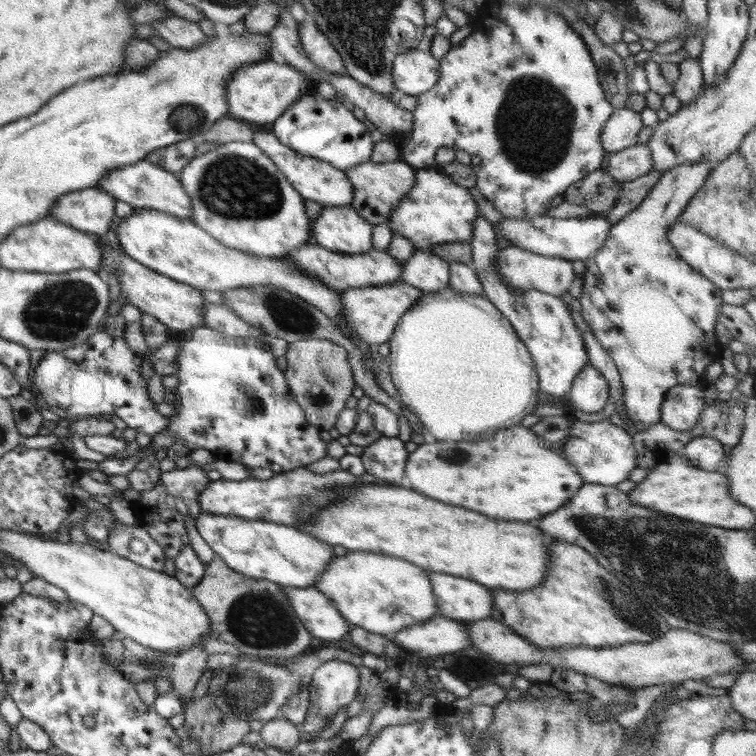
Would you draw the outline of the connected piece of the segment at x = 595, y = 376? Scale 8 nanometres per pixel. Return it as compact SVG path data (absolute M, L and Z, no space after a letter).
M592 365L584 366L573 380L570 401L574 409L580 409L595 417L606 406L609 397L608 381Z

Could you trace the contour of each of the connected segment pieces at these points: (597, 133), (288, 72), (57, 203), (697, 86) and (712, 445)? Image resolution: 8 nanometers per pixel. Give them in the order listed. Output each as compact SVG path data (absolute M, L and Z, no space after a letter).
M502 2L500 6L502 22L492 22L496 20L496 12L490 14L488 18L482 17L482 26L474 28L474 31L458 44L457 48L450 49L440 60L440 74L436 84L426 92L417 95L417 107L412 112L413 130L411 140L401 149L401 160L406 161L410 166L418 169L430 169L436 167L435 156L440 148L448 150L464 150L472 156L472 170L476 176L476 187L487 200L494 204L495 208L502 212L504 217L516 217L531 219L537 216L546 215L549 208L550 199L556 195L565 194L570 186L590 173L600 168L604 160L604 147L602 147L602 130L606 126L610 116L615 112L611 102L605 97L602 90L596 65L592 60L585 40L571 27L571 24L558 13L548 12L546 7L540 3L530 3L529 5L508 4Z
M272 60L256 61L255 63L237 68L231 74L229 83L225 86L227 113L238 120L250 120L250 124L274 123L284 110L288 110L292 103L311 89L314 91L316 84L312 79L306 79L305 74L290 64L279 64Z
M98 188L72 191L62 194L53 202L49 216L58 222L72 225L76 230L103 236L110 229L111 222L115 218L114 205L116 201L117 198Z
M688 57L679 64L680 76L673 86L673 94L688 107L703 94L703 72L699 59Z
M696 437L684 445L684 454L692 466L707 471L718 471L726 456L726 450L715 438Z

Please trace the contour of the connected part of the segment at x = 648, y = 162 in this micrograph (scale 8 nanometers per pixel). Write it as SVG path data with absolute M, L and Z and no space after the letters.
M638 143L627 147L611 154L607 172L618 182L633 181L653 170L651 155L647 145Z

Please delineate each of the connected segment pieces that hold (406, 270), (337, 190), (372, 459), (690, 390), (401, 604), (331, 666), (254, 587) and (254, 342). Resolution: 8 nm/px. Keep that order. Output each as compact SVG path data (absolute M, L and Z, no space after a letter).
M417 250L403 264L399 281L430 293L449 286L450 265L430 251Z
M255 128L254 145L260 148L270 160L277 166L280 173L284 174L290 185L304 198L310 201L319 202L322 206L342 206L352 202L354 195L354 187L345 177L345 172L334 168L329 162L316 160L316 158L308 158L304 154L298 154L294 150L290 150L288 146L280 144L270 130L261 130Z
M382 436L365 446L360 458L366 473L397 486L405 485L405 462L409 453L404 445L397 436Z
M674 386L661 404L660 421L677 431L691 429L708 406L704 392L696 386Z
M364 550L347 551L332 558L313 588L326 596L348 623L390 636L438 616L429 572L396 556Z
M335 658L332 661L322 664L314 675L311 676L311 687L309 690L309 707L307 717L301 727L306 733L320 732L326 725L326 718L336 714L340 708L349 705L357 698L360 674L356 666L348 664L343 658Z
M217 555L210 563L206 564L204 576L193 588L194 599L200 603L200 607L210 619L210 637L220 642L226 642L226 644L232 644L243 656L254 656L266 660L296 660L303 655L313 638L296 617L292 605L286 597L287 588L264 578L250 578L239 572L234 572Z
M206 326L194 327L174 335L179 339L177 369L174 374L178 379L173 402L176 414L169 417L167 427L155 434L146 451L139 450L123 459L111 456L99 463L76 461L79 472L100 470L105 475L125 475L136 463L148 456L151 450L164 454L175 440L184 442L191 451L205 448L218 457L252 468L270 467L275 474L290 472L294 468L302 469L302 466L308 466L326 456L326 444L320 439L320 430L306 420L303 408L292 397L285 375L276 365L277 358L270 352L269 336L263 340L253 336L226 337Z

